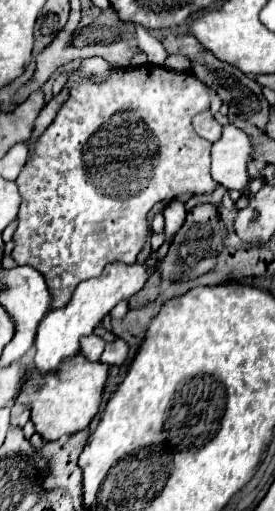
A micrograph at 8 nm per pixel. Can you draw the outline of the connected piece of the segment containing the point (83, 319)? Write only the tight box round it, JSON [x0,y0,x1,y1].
[35,263,149,377]

